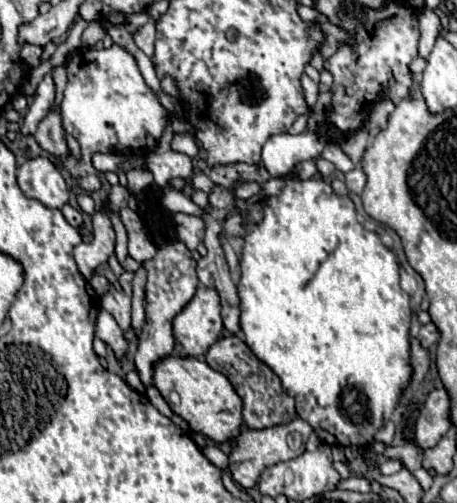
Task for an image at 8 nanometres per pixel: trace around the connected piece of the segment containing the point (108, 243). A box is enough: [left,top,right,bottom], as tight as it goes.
[74,212,116,278]

